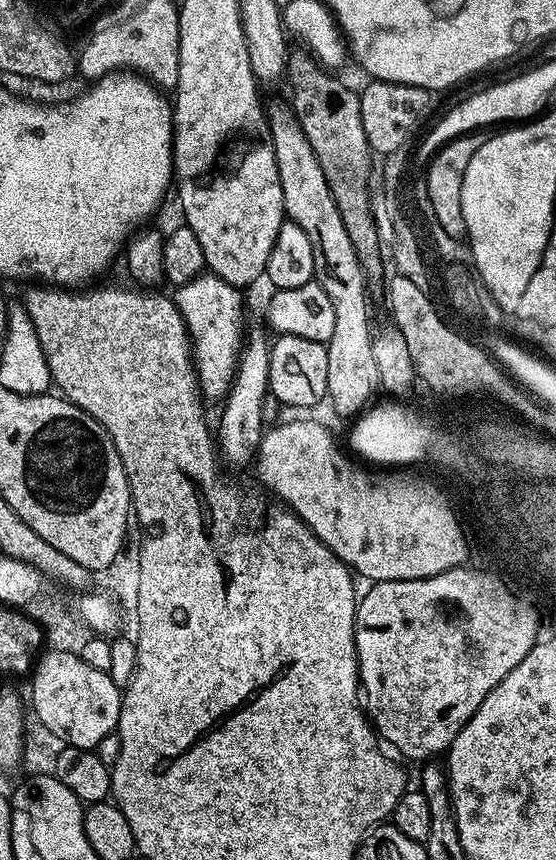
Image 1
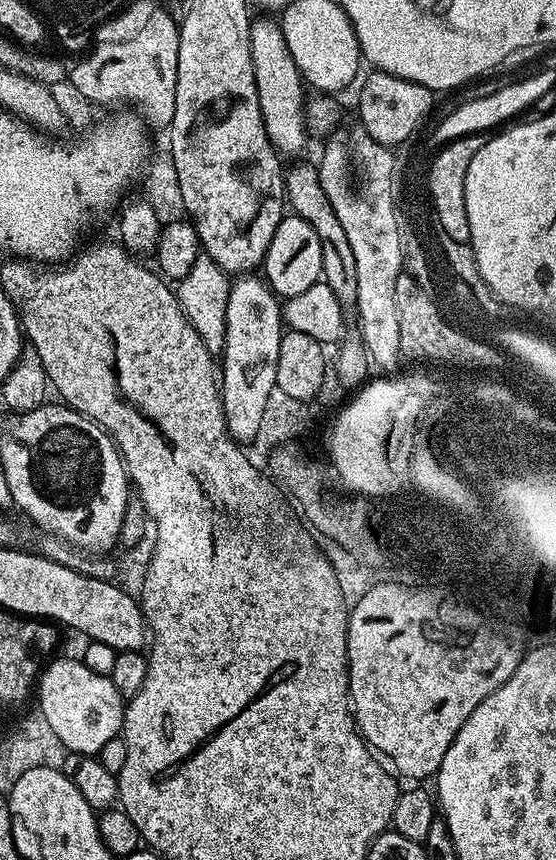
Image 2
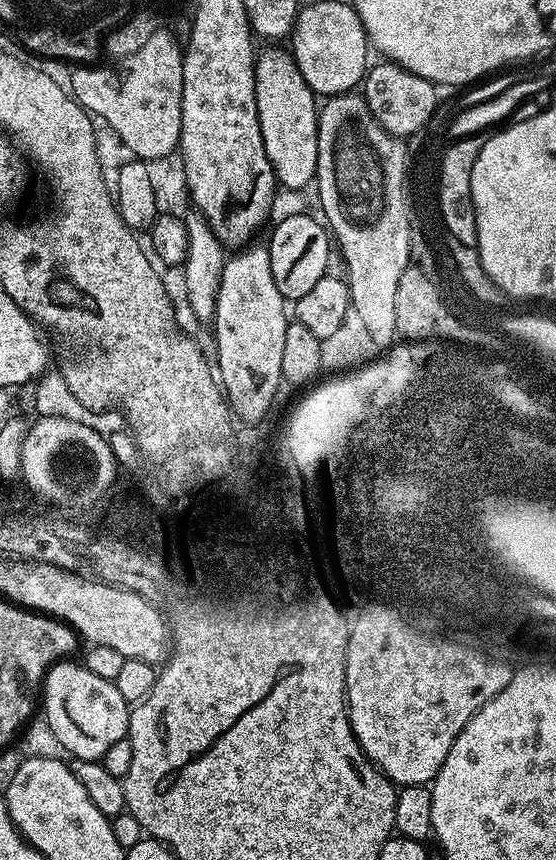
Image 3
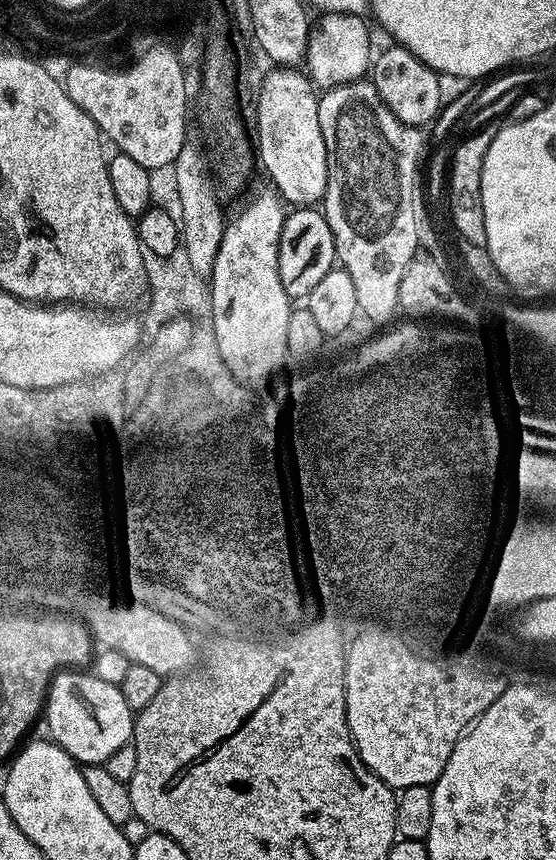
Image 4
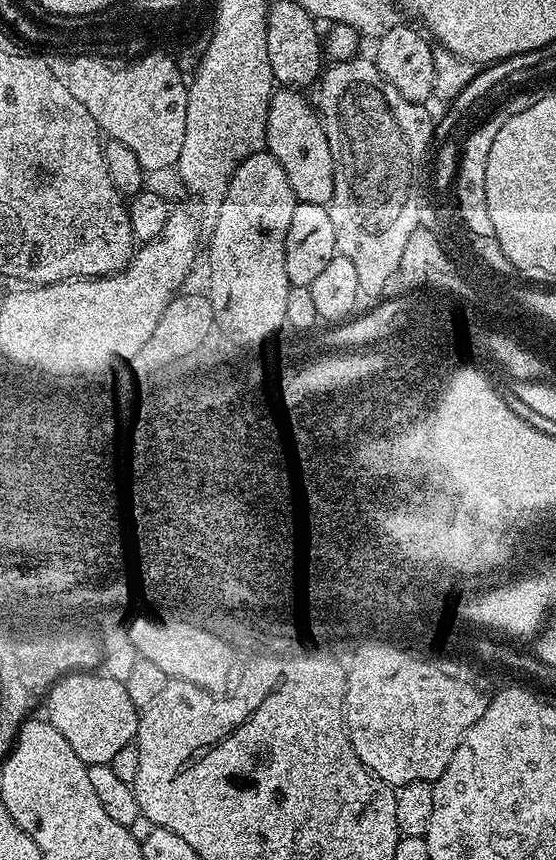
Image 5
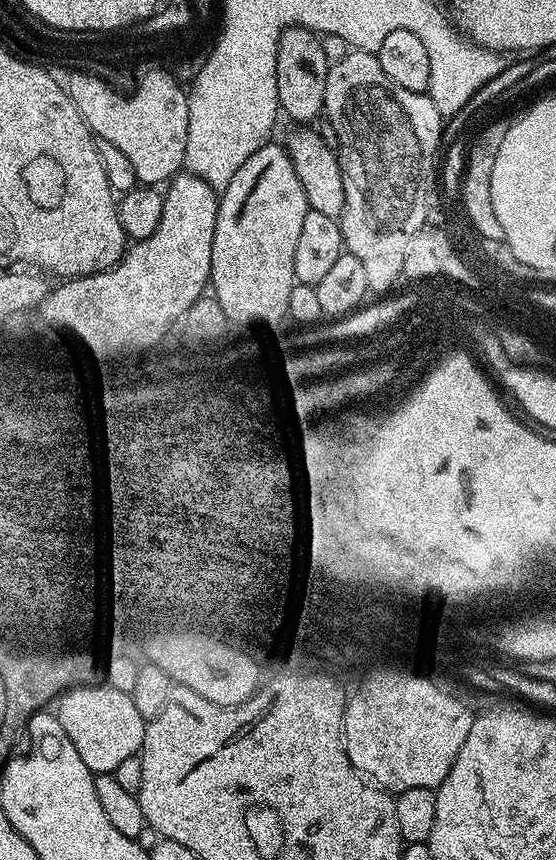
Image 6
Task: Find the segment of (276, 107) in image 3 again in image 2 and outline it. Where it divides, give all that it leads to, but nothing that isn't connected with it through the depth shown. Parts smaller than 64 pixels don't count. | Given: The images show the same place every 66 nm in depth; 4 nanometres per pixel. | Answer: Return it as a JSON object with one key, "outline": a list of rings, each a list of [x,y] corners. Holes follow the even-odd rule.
{"outline":[[[272,18],[253,19],[250,30],[250,58],[254,62],[254,82],[258,90],[258,102],[262,110],[262,122],[273,148],[281,157],[296,156],[310,140],[305,128],[305,81],[291,57],[279,23]]]}

